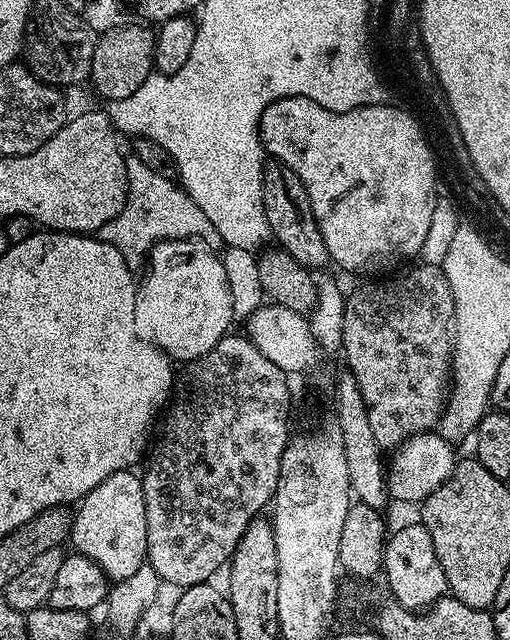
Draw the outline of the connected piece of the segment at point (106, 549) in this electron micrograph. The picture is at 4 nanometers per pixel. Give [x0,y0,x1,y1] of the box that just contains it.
[69,470,147,583]

